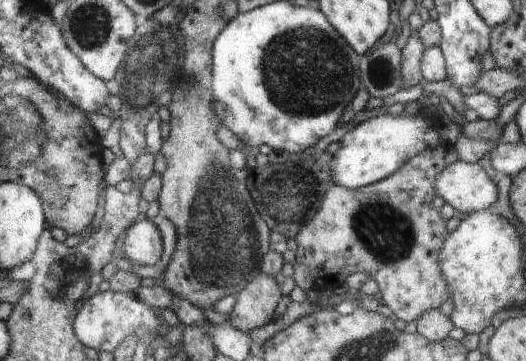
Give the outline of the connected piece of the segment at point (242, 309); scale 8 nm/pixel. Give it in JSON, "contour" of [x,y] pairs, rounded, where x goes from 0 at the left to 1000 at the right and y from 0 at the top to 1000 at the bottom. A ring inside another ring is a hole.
{"contour":[[[506,756],[490,759],[447,820],[449,842],[433,898],[475,925],[521,886],[521,861],[536,820],[534,792],[521,767]]]}

